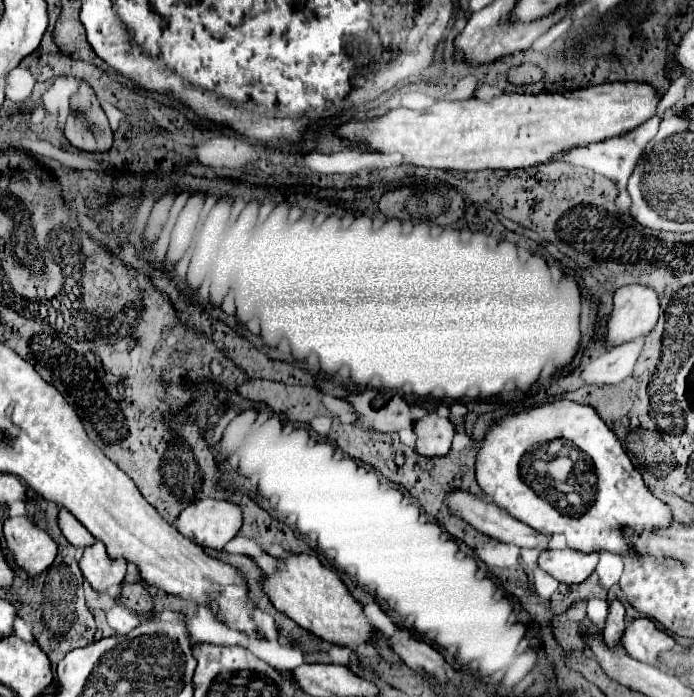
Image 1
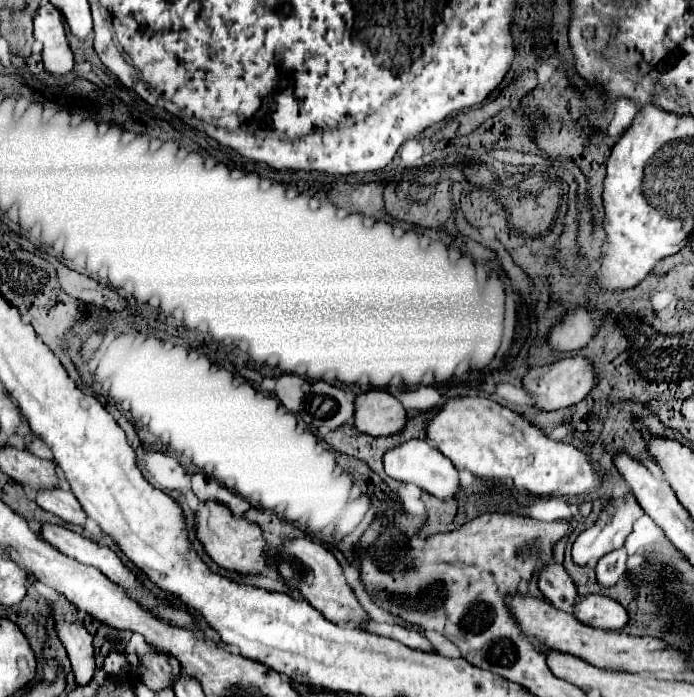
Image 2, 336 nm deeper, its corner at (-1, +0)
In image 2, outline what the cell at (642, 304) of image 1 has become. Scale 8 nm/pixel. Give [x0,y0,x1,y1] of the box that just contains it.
[521,357,595,411]

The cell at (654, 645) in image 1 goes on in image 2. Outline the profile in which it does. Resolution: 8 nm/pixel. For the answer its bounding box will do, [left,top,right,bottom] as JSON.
[573,593,629,631]

